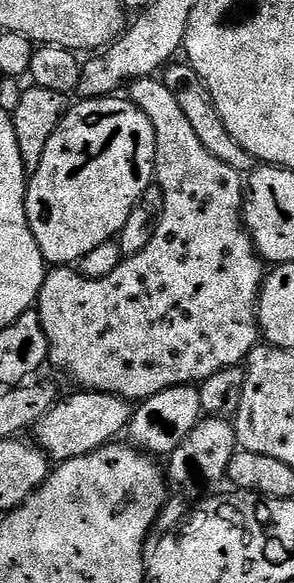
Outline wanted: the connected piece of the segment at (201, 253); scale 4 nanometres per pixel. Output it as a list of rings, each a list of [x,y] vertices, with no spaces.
[[[156,76],[150,78],[137,78],[131,83],[130,101],[140,109],[150,120],[154,128],[154,140],[156,141],[156,177],[155,185],[162,188],[164,197],[164,207],[162,216],[158,224],[158,232],[154,232],[154,240],[142,248],[142,252],[129,254],[110,272],[110,276],[101,278],[87,278],[80,273],[79,269],[72,266],[58,266],[49,269],[44,276],[44,283],[40,289],[38,299],[38,309],[42,320],[42,332],[46,332],[48,341],[48,362],[56,365],[58,369],[65,370],[79,389],[84,392],[95,392],[98,394],[113,394],[119,398],[127,400],[132,404],[139,404],[150,396],[158,396],[166,388],[175,386],[191,386],[205,382],[214,372],[222,372],[231,366],[241,365],[247,359],[248,354],[261,341],[260,320],[258,317],[258,307],[260,304],[260,287],[264,284],[266,277],[266,263],[256,250],[252,242],[252,236],[248,233],[244,225],[244,196],[246,193],[246,182],[241,174],[234,168],[222,164],[222,160],[217,160],[215,156],[210,156],[206,148],[202,145],[202,140],[198,140],[198,135],[194,133],[194,128],[190,125],[178,100],[174,97],[174,92],[166,88],[166,84]]]

